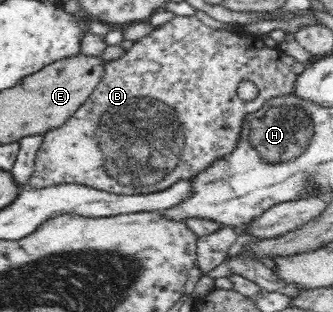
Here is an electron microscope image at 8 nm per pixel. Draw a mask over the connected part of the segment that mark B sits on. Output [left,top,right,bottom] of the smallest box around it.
[28,16,306,195]

